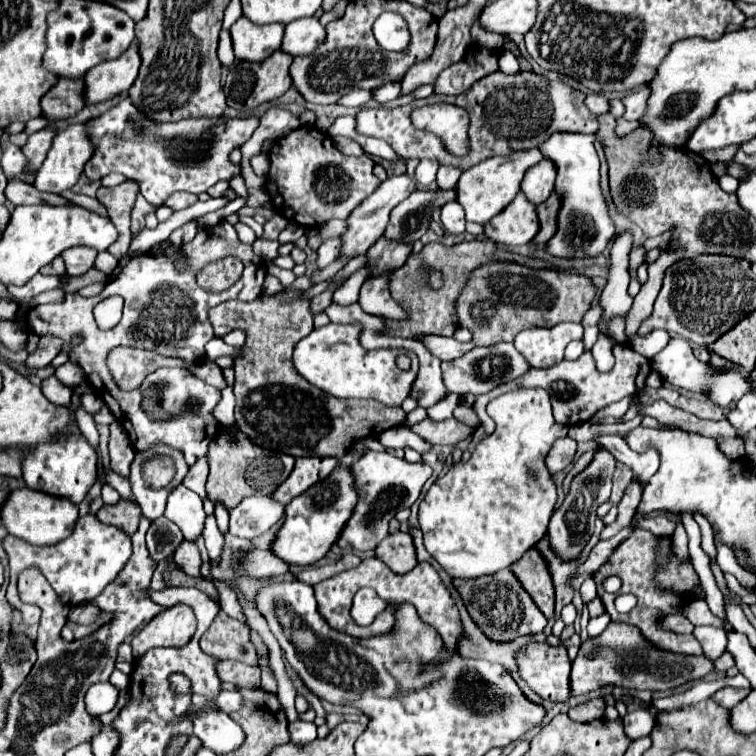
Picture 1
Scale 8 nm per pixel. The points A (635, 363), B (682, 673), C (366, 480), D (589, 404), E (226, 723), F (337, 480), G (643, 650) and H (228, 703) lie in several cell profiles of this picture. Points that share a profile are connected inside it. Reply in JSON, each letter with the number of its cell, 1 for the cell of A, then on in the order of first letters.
{"A":1,"B":2,"C":3,"D":1,"E":4,"F":5,"G":2,"H":6}

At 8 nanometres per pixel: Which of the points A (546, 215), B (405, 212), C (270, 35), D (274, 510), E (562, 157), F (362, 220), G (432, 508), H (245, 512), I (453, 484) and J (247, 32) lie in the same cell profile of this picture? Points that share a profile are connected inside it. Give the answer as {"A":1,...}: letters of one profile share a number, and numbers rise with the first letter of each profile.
{"A":1,"B":2,"C":3,"D":4,"E":5,"F":6,"G":7,"H":4,"I":7,"J":3}

